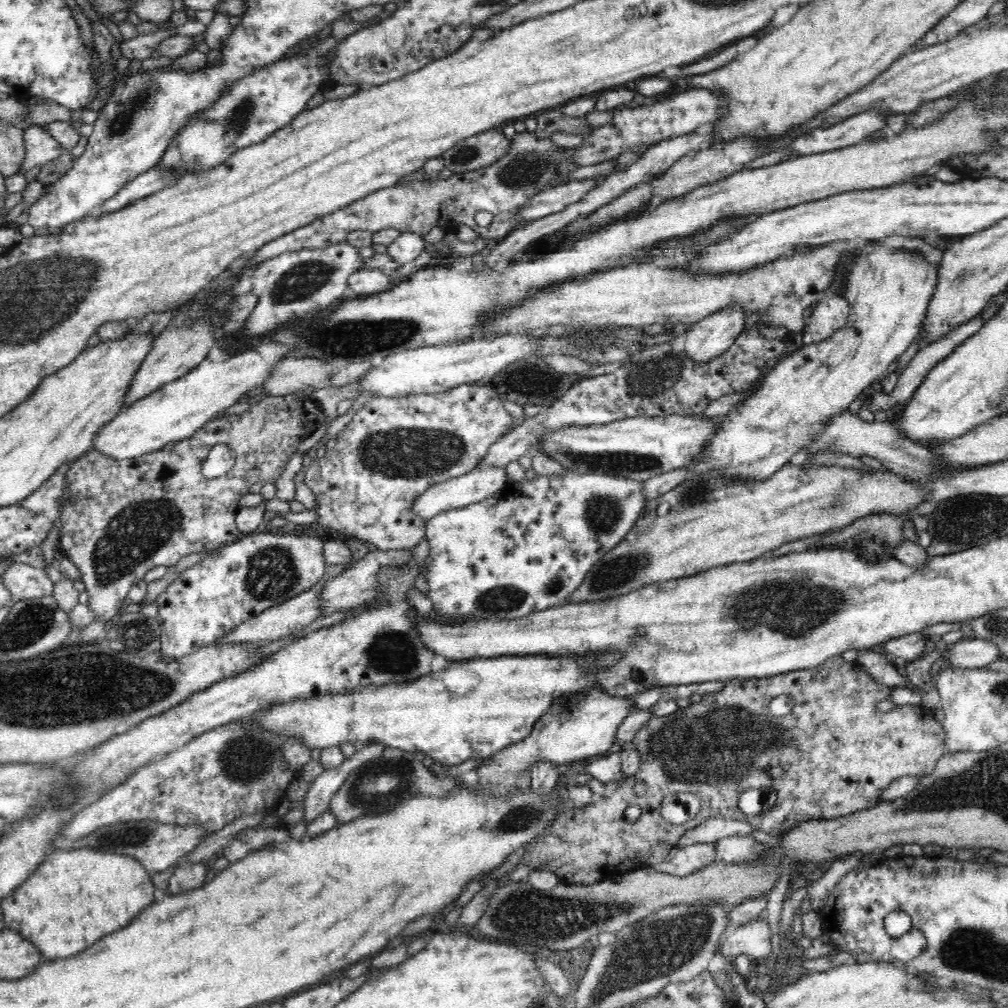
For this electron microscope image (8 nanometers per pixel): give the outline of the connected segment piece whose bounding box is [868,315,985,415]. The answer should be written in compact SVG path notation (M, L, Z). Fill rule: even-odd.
M980 315L972 318L970 322L966 322L954 330L950 330L948 334L944 334L942 338L938 338L936 342L932 342L915 354L909 363L903 368L894 390L890 394L874 393L868 408L870 412L886 412L893 409L900 402L908 400L917 391L919 384L922 384L927 372L934 368L945 356L948 356L959 344L963 343L971 334L979 331L985 320Z

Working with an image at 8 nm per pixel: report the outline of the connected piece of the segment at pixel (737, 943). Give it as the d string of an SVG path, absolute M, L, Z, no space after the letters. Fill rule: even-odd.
M766 912L728 932L719 951L728 961L738 954L752 958L764 958L772 954L772 930Z

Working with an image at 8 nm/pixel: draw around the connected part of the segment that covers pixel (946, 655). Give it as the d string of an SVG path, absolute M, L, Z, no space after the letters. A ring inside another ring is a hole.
M980 638L961 639L951 644L941 656L945 664L958 668L983 668L995 660L1002 659L1002 653L996 643Z

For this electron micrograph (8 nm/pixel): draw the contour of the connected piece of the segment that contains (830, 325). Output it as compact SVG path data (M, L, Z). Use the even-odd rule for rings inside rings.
M835 296L824 299L815 306L811 316L806 319L806 327L804 328L802 344L809 345L830 338L839 328L842 328L848 320L850 307L848 301L844 297Z

